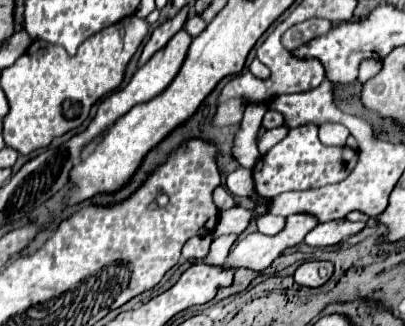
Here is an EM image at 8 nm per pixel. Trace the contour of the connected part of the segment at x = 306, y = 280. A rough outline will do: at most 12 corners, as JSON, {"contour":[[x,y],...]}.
{"contour":[[305,262],[295,282],[323,286],[333,274],[331,262]]}

